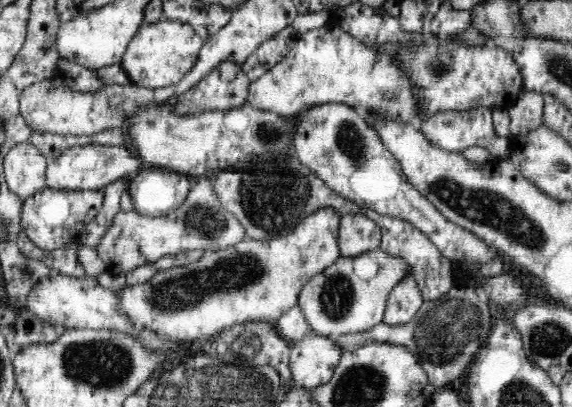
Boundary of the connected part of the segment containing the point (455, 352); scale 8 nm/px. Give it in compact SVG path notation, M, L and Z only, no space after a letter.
M453 286L435 300L423 300L415 316L404 325L381 322L365 332L337 335L335 341L341 346L341 352L357 350L367 342L375 341L404 346L415 356L433 386L448 387L460 374L466 373L465 368L473 362L481 344L487 342L492 320L491 305L481 299L476 290Z

